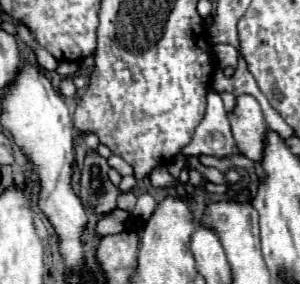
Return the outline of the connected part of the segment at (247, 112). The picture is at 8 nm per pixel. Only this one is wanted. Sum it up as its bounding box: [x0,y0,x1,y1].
[228,94,268,160]

